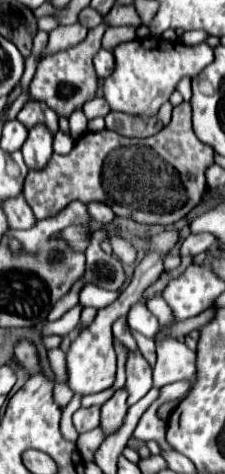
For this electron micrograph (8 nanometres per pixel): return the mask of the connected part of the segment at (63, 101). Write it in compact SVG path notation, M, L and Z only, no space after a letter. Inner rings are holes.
M100 24L98 28L92 28L86 36L84 42L60 50L56 54L48 54L38 62L38 70L34 74L34 80L30 84L30 98L32 100L42 100L50 108L54 108L58 114L70 116L72 110L80 108L84 102L94 98L96 88L98 88L98 76L94 72L94 54L100 50L100 40L102 34L106 32L108 24Z

